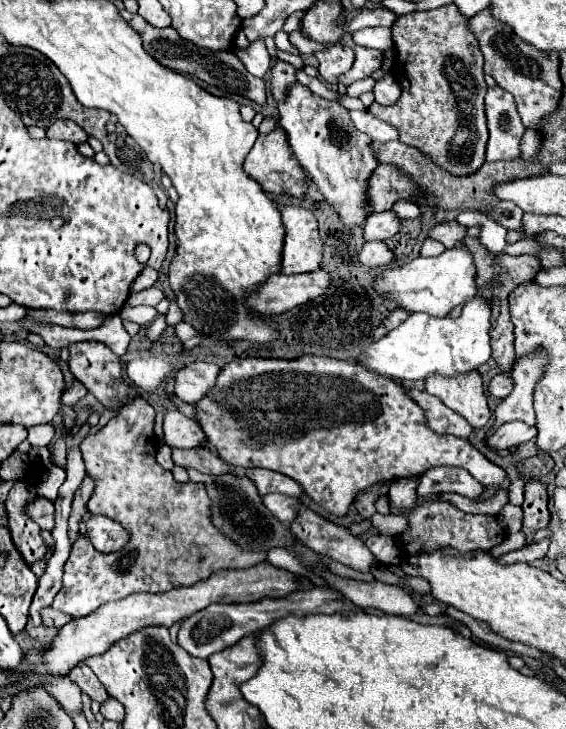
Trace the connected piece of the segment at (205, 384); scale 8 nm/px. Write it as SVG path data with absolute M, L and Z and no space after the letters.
M201 362L201 364L193 364L193 368L185 368L185 372L181 372L181 376L175 376L177 398L181 398L183 402L189 402L189 404L199 402L213 390L213 386L217 384L219 372L221 372L221 368L217 364L209 364L209 362Z

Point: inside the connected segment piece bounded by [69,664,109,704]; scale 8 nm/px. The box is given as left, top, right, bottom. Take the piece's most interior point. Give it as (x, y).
(81, 675)

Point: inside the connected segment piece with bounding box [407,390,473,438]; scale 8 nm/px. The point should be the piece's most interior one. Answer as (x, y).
(443, 420)

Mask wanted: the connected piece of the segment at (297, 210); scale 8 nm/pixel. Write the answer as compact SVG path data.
M279 204L285 226L285 244L281 254L281 274L301 274L319 268L323 244L317 232L317 220L311 210L299 204Z

